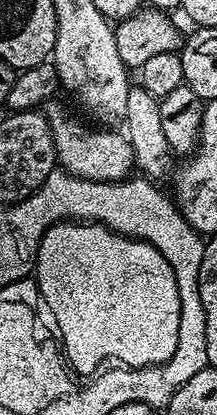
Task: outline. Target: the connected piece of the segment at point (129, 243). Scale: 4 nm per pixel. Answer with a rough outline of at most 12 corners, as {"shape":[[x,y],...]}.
{"shape":[[67,219],[34,283],[82,371],[176,351],[180,295],[146,241]]}

